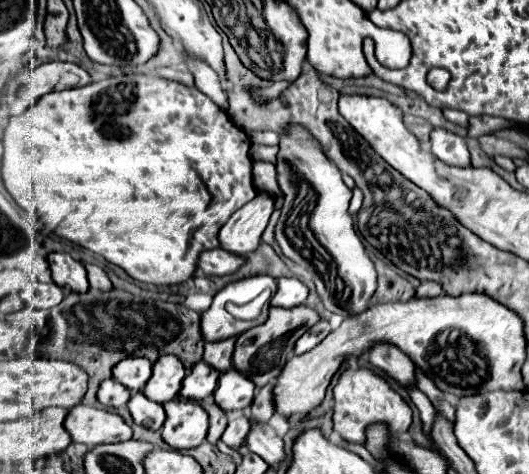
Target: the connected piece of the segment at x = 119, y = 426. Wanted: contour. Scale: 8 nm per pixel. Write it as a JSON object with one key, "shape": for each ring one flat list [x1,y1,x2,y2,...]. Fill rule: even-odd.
{"shape":[[77,404,73,410,69,410,65,418,65,428,71,434,73,442,87,444,89,448,97,444,123,442,133,436,131,428,123,422,119,414,83,404]]}

